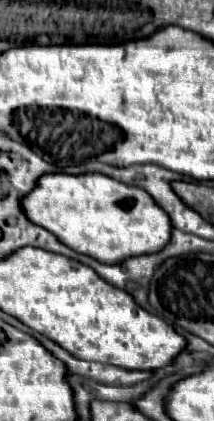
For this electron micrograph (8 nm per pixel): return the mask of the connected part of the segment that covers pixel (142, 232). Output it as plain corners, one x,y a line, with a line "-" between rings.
99,172
43,174
37,186
21,200
23,214
49,230
59,242
103,264
161,250
171,238
171,220
155,200
137,186
127,186

